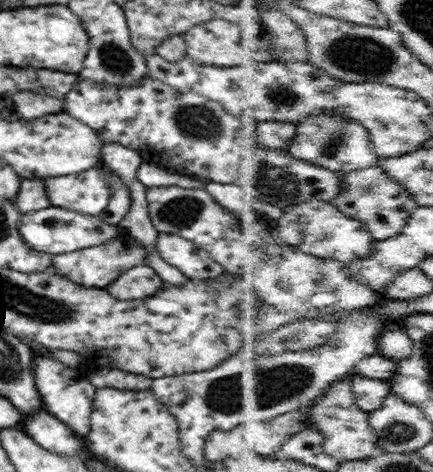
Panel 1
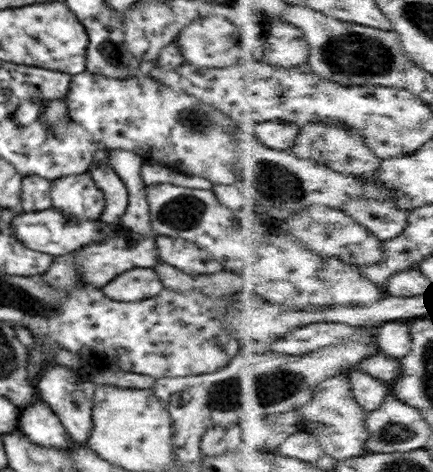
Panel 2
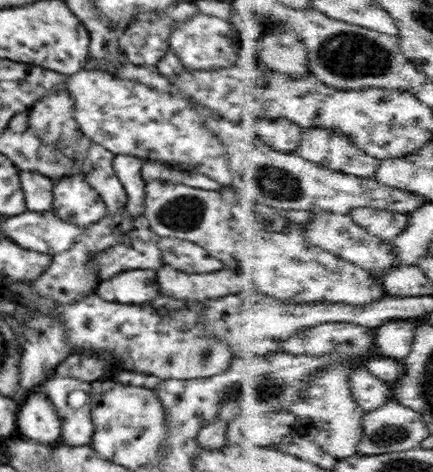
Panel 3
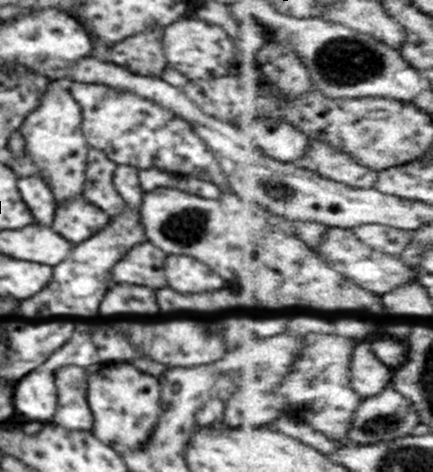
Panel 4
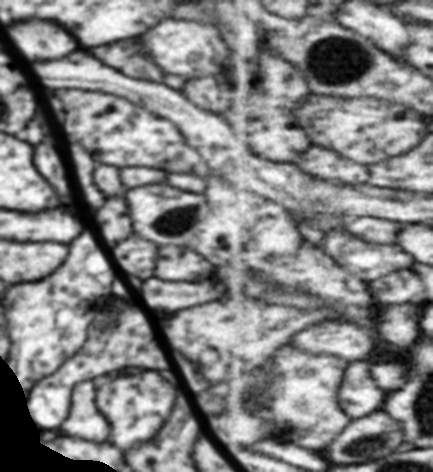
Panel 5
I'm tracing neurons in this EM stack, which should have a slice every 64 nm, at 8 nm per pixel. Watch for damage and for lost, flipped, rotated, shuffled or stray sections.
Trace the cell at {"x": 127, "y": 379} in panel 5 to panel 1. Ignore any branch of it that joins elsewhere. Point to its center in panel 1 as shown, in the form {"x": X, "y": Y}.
{"x": 133, "y": 429}

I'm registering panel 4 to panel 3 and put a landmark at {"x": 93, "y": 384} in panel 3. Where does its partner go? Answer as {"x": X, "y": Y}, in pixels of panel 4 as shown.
{"x": 92, "y": 367}

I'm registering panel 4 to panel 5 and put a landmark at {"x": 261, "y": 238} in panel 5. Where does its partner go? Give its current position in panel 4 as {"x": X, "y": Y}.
{"x": 270, "y": 246}

